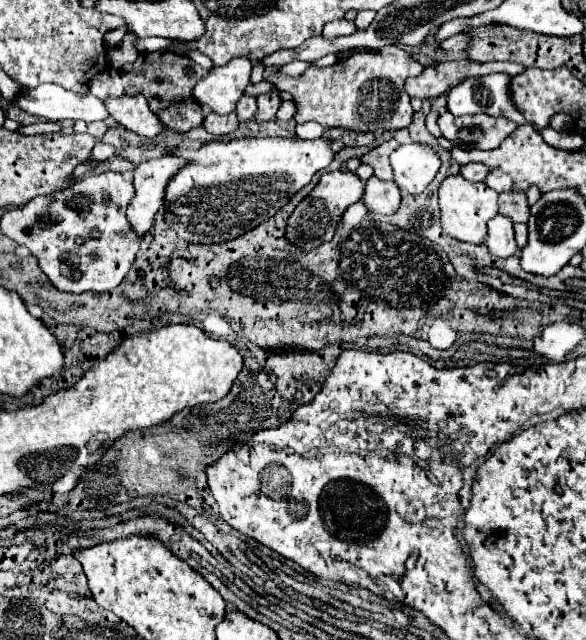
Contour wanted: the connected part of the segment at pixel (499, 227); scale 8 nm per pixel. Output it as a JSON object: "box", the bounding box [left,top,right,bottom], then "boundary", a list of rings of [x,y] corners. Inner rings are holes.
{"box":[484,215,518,257],"boundary":[[[496,215],[492,221],[488,221],[488,237],[484,245],[488,247],[488,253],[494,257],[512,257],[518,251],[512,221],[504,219],[504,215]]]}

